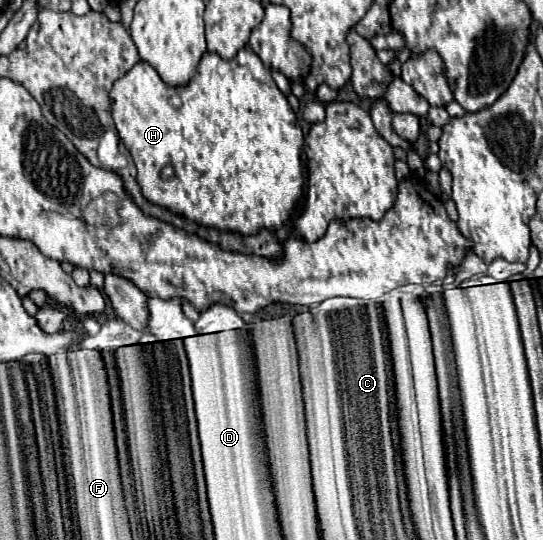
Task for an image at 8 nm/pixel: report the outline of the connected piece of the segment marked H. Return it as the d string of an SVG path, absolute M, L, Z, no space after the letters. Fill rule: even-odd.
M243 48L239 50L239 54L233 60L223 60L219 54L215 52L205 52L203 58L199 62L197 73L189 84L185 86L167 86L161 76L157 74L157 70L149 64L149 62L137 62L125 76L121 76L111 92L111 114L119 132L119 138L123 140L123 144L127 146L135 166L137 166L137 182L141 186L143 196L157 206L169 208L201 226L211 226L211 228L219 228L219 230L229 230L229 232L237 232L241 236L251 236L257 234L259 230L267 228L267 230L277 230L283 226L283 222L291 216L297 200L303 194L303 166L301 166L301 148L304 145L304 135L297 124L297 116L293 114L293 110L287 104L287 98L281 94L281 90L277 88L271 70L265 68L259 60L259 56L251 50L251 48ZM165 166L173 166L175 174L171 178L161 178L161 170Z

